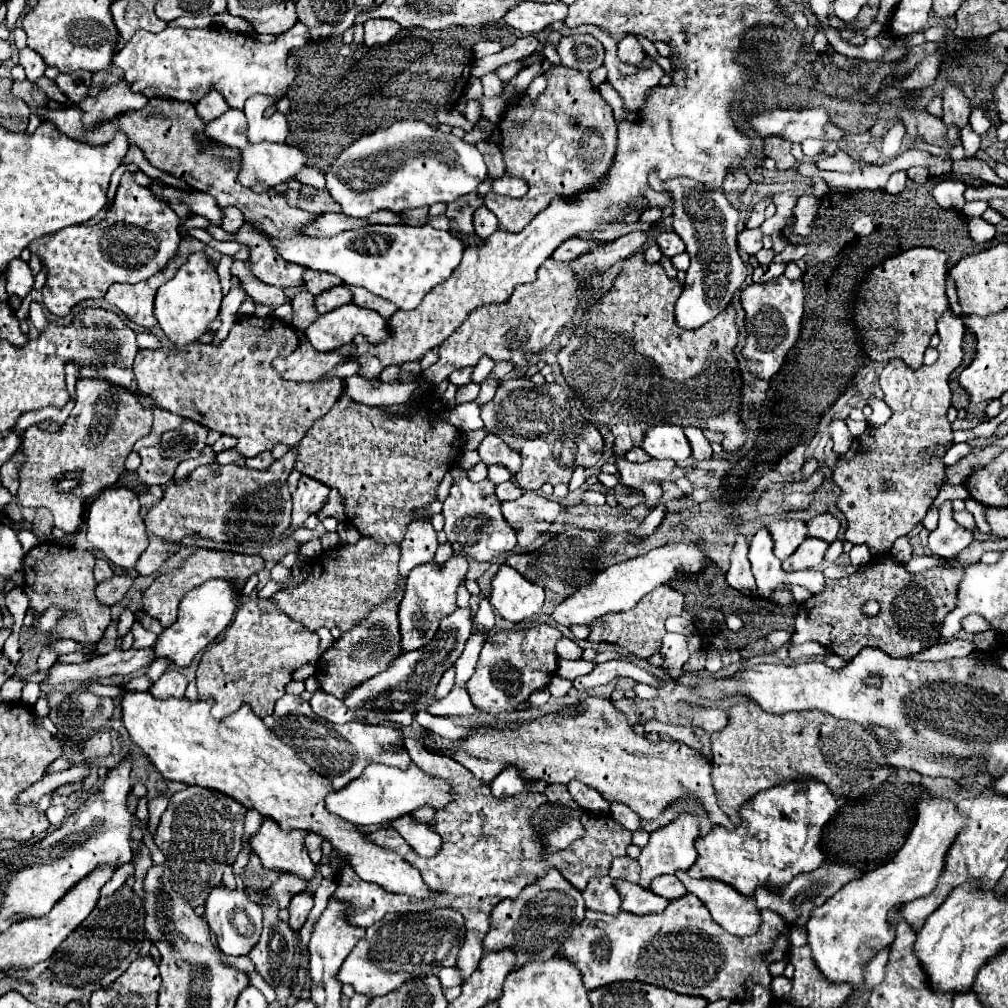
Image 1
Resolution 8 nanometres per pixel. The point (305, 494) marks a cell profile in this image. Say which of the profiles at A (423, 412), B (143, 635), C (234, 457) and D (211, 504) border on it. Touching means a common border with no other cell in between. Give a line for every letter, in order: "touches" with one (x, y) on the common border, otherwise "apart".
A: touches (317, 479)
B: apart
C: apart
D: touches (291, 508)

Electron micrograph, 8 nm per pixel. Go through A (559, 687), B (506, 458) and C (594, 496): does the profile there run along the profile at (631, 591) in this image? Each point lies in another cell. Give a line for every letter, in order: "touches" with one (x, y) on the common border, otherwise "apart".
A: apart
B: apart
C: apart

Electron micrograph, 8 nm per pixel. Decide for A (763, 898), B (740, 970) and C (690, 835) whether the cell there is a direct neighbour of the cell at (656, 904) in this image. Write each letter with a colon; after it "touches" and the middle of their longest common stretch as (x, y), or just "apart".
A: apart
B: touches (645, 913)
C: touches (643, 886)

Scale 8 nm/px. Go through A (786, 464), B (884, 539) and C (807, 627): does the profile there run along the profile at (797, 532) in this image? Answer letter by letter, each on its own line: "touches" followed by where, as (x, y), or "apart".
A: apart
B: apart
C: apart

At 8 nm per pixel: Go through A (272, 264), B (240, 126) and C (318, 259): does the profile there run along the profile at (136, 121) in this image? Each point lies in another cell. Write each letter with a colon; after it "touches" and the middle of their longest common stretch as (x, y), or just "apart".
A: touches (251, 223)
B: touches (219, 142)
C: touches (286, 238)

